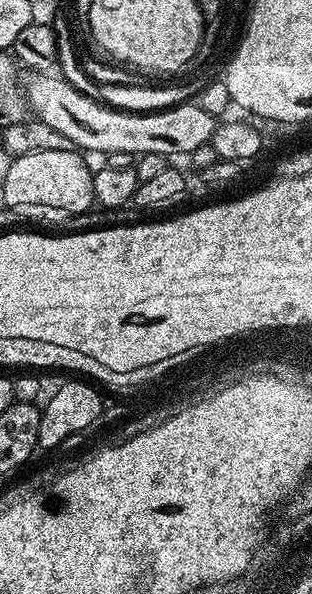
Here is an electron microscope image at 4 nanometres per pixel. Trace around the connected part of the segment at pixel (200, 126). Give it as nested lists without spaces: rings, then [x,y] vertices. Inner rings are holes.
[[[35,72],[31,79],[25,82],[25,102],[31,105],[31,110],[38,121],[49,124],[49,128],[61,132],[61,136],[73,140],[73,144],[80,151],[92,150],[95,154],[106,156],[113,152],[129,152],[132,156],[140,154],[183,154],[189,156],[201,144],[211,140],[217,125],[216,115],[205,112],[205,108],[199,106],[198,101],[188,100],[179,105],[171,106],[164,110],[155,110],[151,113],[140,113],[135,108],[130,110],[114,110],[111,106],[102,106],[95,98],[90,98],[87,92],[76,87],[64,77],[55,72]]]

